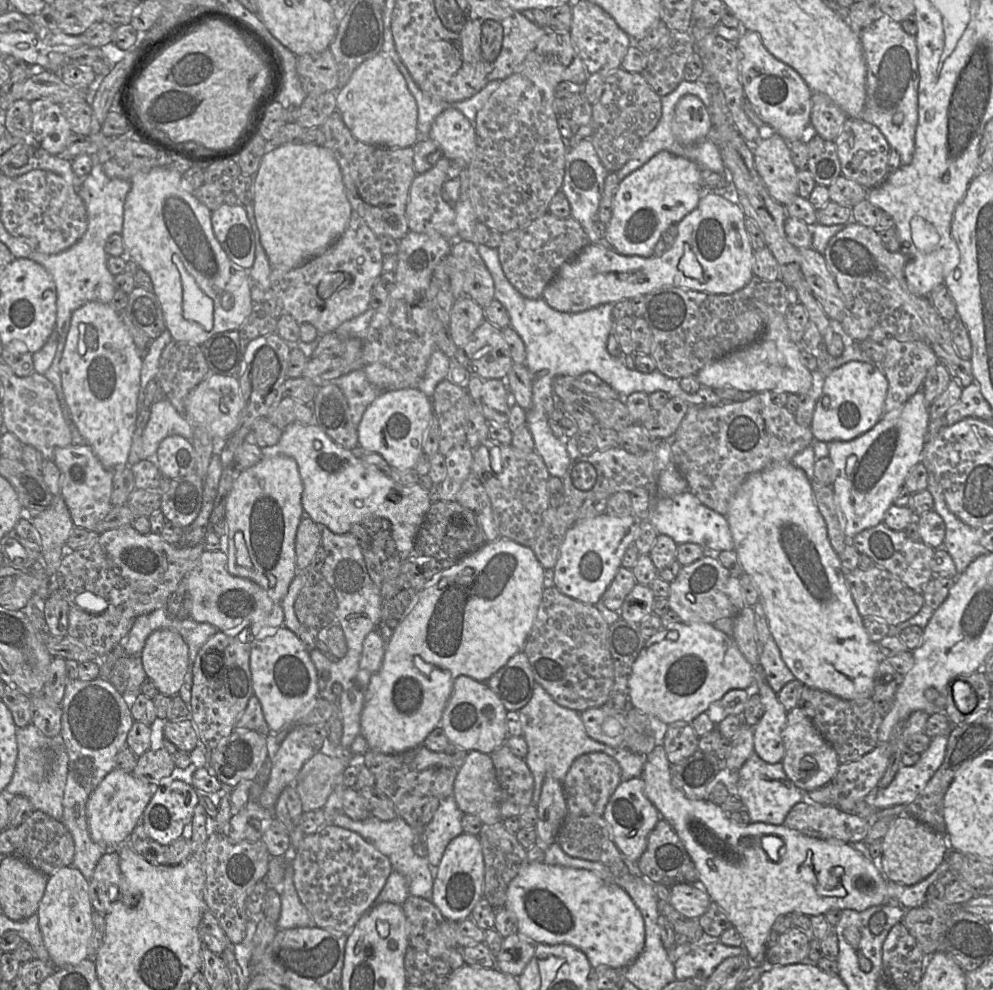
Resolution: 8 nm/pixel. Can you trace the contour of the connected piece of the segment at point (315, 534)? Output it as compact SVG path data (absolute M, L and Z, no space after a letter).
M303 516L301 519L295 539L296 567L298 571L306 571L321 545L320 525L310 517Z

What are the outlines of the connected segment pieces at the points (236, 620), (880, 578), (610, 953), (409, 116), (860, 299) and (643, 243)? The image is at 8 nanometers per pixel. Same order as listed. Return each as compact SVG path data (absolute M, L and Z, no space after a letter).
M205 550L187 573L185 609L187 617L209 623L218 631L233 636L239 634L239 628L248 626L255 639L264 627L278 629L284 625L281 603L274 602L264 589L251 580L231 575L227 569L227 554L220 550Z
M880 566L860 567L845 573L853 601L862 617L873 616L896 626L915 616L924 605L923 595L904 584L898 577Z
M528 863L509 883L504 908L514 916L517 930L524 937L536 944L574 946L585 953L593 968L602 964L612 968L628 967L644 948L644 920L630 895L615 882L606 882L590 870Z
M381 51L362 62L347 84L336 91L337 111L360 142L385 148L413 147L417 142L418 107L391 58Z
M853 220L848 222L829 240L823 255L848 311L859 319L864 328L880 326L888 337L896 340L924 341L962 388L974 381L971 361L962 359L955 349L951 323L939 315L928 297L910 292L904 277L906 257L900 251L888 251L875 228Z
M667 151L654 155L622 181L614 196L606 235L612 248L623 255L650 257L662 233L695 209L701 198L703 170L693 161Z

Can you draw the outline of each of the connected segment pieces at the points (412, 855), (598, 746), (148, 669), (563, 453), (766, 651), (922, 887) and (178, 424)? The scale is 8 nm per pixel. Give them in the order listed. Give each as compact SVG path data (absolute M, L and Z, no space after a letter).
M338 814L330 818L327 824L332 824L353 831L362 836L371 843L377 850L387 856L392 864L393 871L402 874L408 885L408 891L411 896L422 897L431 900L434 878L431 873L428 858L418 856L414 851L414 830L401 817L391 821L382 821L371 816L362 821L351 819L346 814Z
M535 683L531 699L518 712L522 736L528 745L528 754L524 760L534 778L531 804L538 805L547 773L563 783L573 761L590 752L603 752L614 758L620 765L622 781L641 777L647 754L634 753L627 748L612 747L594 740L587 734L580 712L557 704L539 683Z
M159 629L150 634L140 658L146 673L159 693L179 695L188 668L188 645L182 636L170 629Z
M484 244L478 245L477 249L492 276L494 298L508 311L510 326L521 337L526 348L525 364L532 379L532 406L526 411L526 426L534 440L534 451L542 457L551 476L563 479L572 461L566 448L566 439L559 439L553 434L549 426L549 417L545 413L546 400L554 399L554 408L560 403L552 387L552 381L557 376L578 377L592 372L609 384L623 399L634 392L645 392L650 395L655 391L664 391L670 398L678 396L690 405L699 407L733 402L723 400L712 388L706 386L701 386L694 394L686 393L681 389L679 380L667 377L657 369L651 373L642 373L637 369L627 368L623 357L613 357L607 350L608 337L613 333L615 325L612 318L613 303L605 303L576 313L557 311L542 297L526 298L511 285L503 272L498 250Z
M772 636L762 646L759 664L771 689L778 693L788 682L796 679L781 657L780 650Z
M948 855L929 876L916 884L903 885L888 881L890 902L896 902L905 909L924 905L927 901L928 888L946 871L949 871Z
M168 399L155 402L151 405L150 419L143 431L144 459L154 459L160 442L171 435L179 435L192 443L193 427L180 415Z

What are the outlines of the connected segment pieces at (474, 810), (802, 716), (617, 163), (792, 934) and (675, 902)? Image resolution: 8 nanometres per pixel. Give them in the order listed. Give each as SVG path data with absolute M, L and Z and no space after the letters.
M470 751L454 781L453 796L464 814L479 817L484 824L503 821L500 813L502 793L496 777L491 755L479 751Z
M798 706L787 712L782 765L787 777L801 790L812 791L831 782L840 765L838 755L811 719Z
M619 67L605 77L602 96L592 107L593 133L590 140L608 173L617 172L630 159L642 139L658 124L661 112L661 97L653 91L640 73L630 73Z
M796 927L781 934L777 943L766 951L765 962L768 966L791 965L808 958L810 938Z
M677 883L670 887L670 904L687 918L698 919L711 902L707 892L698 884Z

